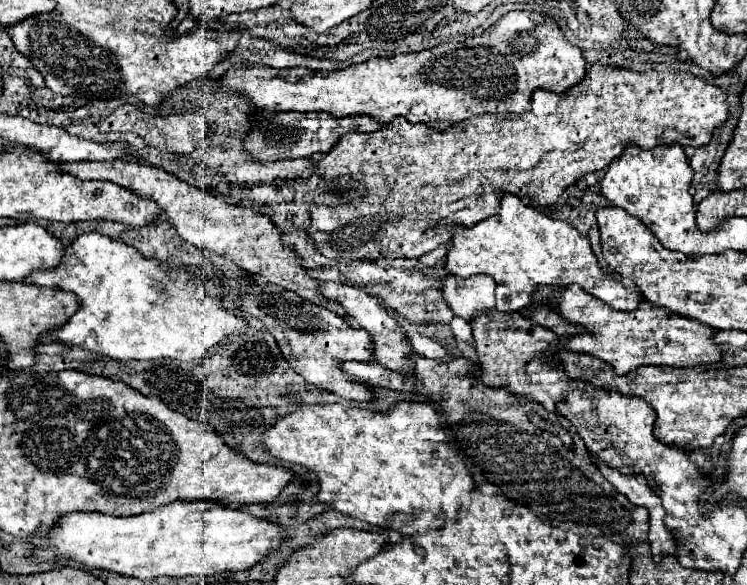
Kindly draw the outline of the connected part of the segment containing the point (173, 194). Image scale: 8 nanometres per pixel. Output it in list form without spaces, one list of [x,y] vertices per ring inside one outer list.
[[[69,161],[59,165],[65,173],[71,173],[79,179],[103,179],[117,183],[135,195],[143,199],[153,199],[161,215],[173,229],[179,233],[179,237],[199,249],[209,249],[213,253],[219,253],[239,267],[243,267],[247,273],[261,275],[269,283],[275,283],[283,289],[289,289],[297,293],[299,297],[307,301],[321,301],[323,297],[317,293],[317,281],[305,275],[305,267],[299,265],[299,259],[295,257],[295,251],[287,247],[281,241],[281,231],[271,223],[271,219],[251,207],[241,207],[233,201],[225,201],[223,197],[211,195],[207,191],[201,191],[197,187],[191,187],[189,183],[177,179],[175,175],[143,165],[137,161]]]

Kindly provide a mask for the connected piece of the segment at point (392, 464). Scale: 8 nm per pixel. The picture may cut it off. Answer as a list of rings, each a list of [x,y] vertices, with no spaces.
[[[401,401],[395,407],[391,407],[389,411],[371,411],[371,409],[357,409],[357,407],[345,407],[345,405],[299,405],[293,413],[281,415],[275,421],[275,425],[271,425],[261,435],[259,445],[263,445],[265,451],[271,457],[279,457],[283,461],[297,463],[297,465],[303,465],[309,471],[313,471],[317,475],[317,481],[319,481],[317,499],[321,503],[329,503],[335,511],[339,511],[343,515],[349,515],[349,517],[357,517],[357,519],[367,521],[367,523],[377,525],[377,527],[395,529],[395,531],[401,531],[401,533],[413,533],[413,531],[417,531],[415,525],[417,523],[423,525],[425,521],[431,521],[431,527],[453,525],[453,521],[457,519],[463,503],[467,501],[467,493],[475,489],[475,483],[473,483],[473,479],[471,479],[471,475],[469,475],[463,459],[457,455],[457,451],[451,447],[451,443],[447,441],[445,433],[439,431],[439,427],[441,427],[441,423],[437,421],[437,413],[435,413],[435,409],[427,401]]]

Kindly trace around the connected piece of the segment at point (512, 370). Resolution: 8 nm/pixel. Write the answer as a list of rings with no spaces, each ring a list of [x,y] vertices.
[[[491,309],[489,313],[475,315],[475,319],[471,321],[471,327],[473,327],[475,343],[477,343],[481,381],[485,381],[485,385],[489,385],[493,389],[503,387],[507,393],[517,395],[517,397],[529,397],[553,413],[557,413],[559,401],[561,399],[565,401],[567,391],[585,387],[583,381],[567,379],[563,371],[555,371],[555,369],[545,369],[539,373],[529,371],[531,349],[551,349],[551,343],[557,343],[557,337],[553,333],[549,333],[549,329],[523,317],[521,313],[517,313],[517,311],[501,313],[497,309]]]

